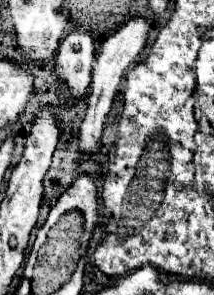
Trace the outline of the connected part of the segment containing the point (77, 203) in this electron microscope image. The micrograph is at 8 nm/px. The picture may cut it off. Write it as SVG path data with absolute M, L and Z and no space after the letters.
M82 173L68 189L66 193L60 195L58 203L52 207L50 211L50 221L44 223L44 227L38 231L38 243L42 243L46 239L46 229L50 229L50 225L54 225L54 221L58 221L58 213L66 213L68 209L82 209L86 211L86 247L89 247L89 239L92 237L92 229L96 225L96 185L92 181L92 177L88 177L86 173Z

